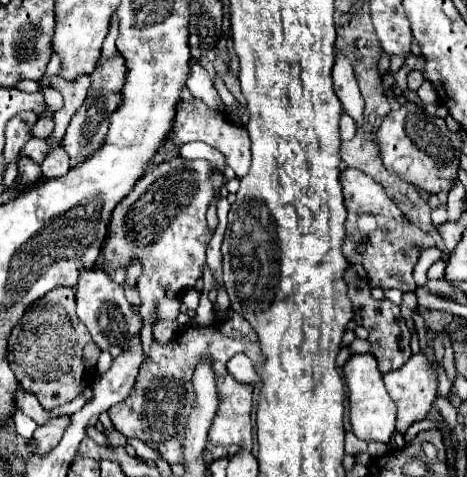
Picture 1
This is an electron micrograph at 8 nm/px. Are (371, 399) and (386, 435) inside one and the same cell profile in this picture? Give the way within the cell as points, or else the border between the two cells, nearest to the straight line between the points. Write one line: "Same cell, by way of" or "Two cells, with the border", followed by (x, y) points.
Same cell, by way of (384, 416)

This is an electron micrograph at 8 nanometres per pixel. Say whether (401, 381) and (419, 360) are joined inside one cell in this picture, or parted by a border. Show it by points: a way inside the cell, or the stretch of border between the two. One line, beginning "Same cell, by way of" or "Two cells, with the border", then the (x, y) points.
Same cell, by way of (408, 371)

